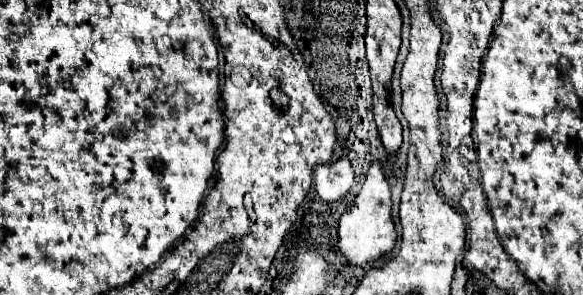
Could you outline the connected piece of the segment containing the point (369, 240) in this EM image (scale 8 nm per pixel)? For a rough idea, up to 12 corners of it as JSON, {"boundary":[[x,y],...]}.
{"boundary":[[373,163],[339,219],[339,249],[361,267],[391,253],[391,189]]}

